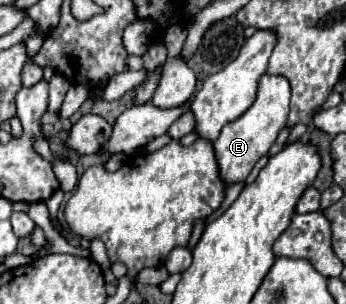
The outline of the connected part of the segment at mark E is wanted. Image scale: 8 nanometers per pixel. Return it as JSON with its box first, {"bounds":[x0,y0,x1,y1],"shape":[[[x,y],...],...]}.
{"bounds":[212,74,290,186],"shape":[[[264,74],[260,78],[258,96],[256,102],[234,122],[226,124],[218,136],[218,140],[212,144],[218,164],[218,174],[226,186],[244,182],[254,164],[268,154],[270,146],[276,142],[278,132],[286,126],[288,120],[288,104],[290,104],[290,84],[286,84],[284,76],[268,76]]]}

